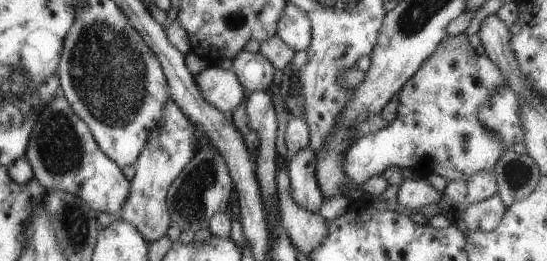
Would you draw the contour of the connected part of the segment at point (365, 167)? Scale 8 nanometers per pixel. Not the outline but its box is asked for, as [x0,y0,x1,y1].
[341,33,506,200]

